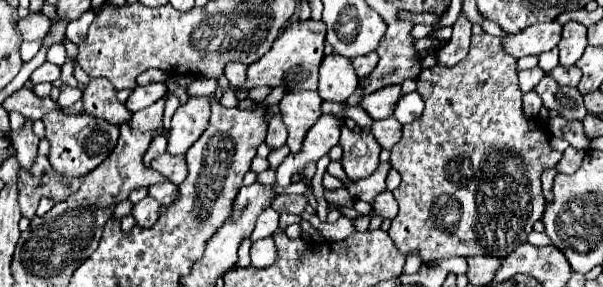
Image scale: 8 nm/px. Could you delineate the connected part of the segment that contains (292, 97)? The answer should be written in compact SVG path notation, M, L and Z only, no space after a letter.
M291 91L283 97L281 113L289 129L287 145L291 147L291 153L301 149L307 131L321 117L321 103L323 99L317 91Z

